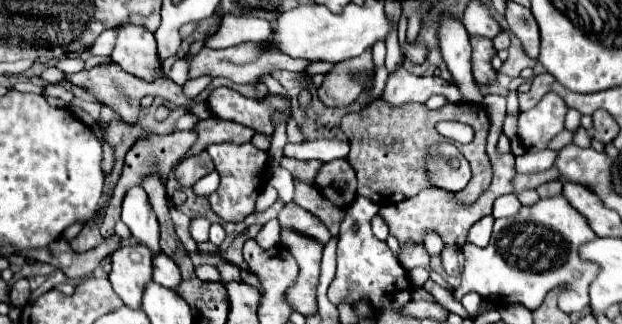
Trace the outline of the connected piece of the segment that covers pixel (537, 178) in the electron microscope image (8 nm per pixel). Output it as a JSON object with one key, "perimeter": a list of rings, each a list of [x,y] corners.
{"perimeter":[[[547,169],[543,173],[535,173],[535,175],[515,175],[513,179],[513,189],[515,193],[521,193],[521,191],[527,191],[527,189],[537,189],[541,183],[547,183],[547,181],[553,181],[557,179],[559,175],[555,173],[555,169]]]}

